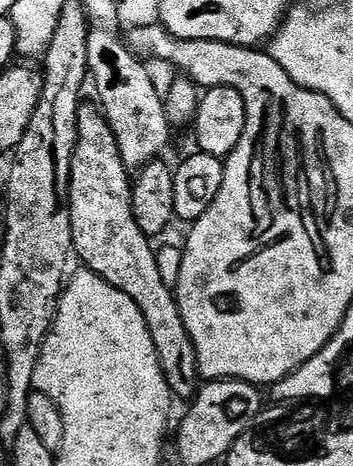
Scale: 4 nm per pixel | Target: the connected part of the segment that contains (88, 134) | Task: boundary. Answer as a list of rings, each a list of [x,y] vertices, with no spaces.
[[[84,104],[78,109],[78,139],[72,156],[72,172],[70,173],[70,215],[72,216],[73,253],[82,261],[85,269],[102,277],[108,284],[118,288],[120,292],[132,298],[132,303],[140,308],[147,321],[148,332],[156,346],[160,368],[168,382],[173,397],[180,400],[193,399],[200,389],[198,357],[196,344],[192,344],[192,336],[188,336],[188,328],[184,328],[184,316],[180,316],[178,299],[175,291],[166,282],[166,276],[160,272],[160,264],[151,239],[140,232],[140,224],[136,224],[136,216],[132,216],[131,171],[127,170],[120,156],[120,148],[116,144],[116,136],[102,114],[94,104]]]

